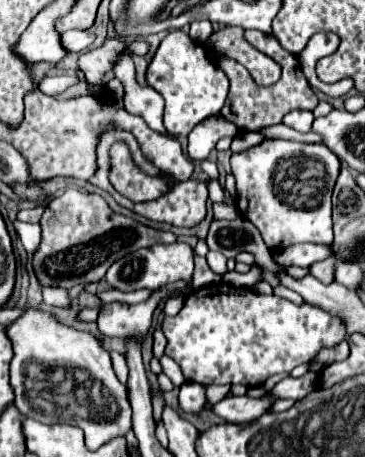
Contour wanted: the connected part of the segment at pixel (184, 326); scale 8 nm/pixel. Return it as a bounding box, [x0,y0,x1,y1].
[161,283,347,387]

